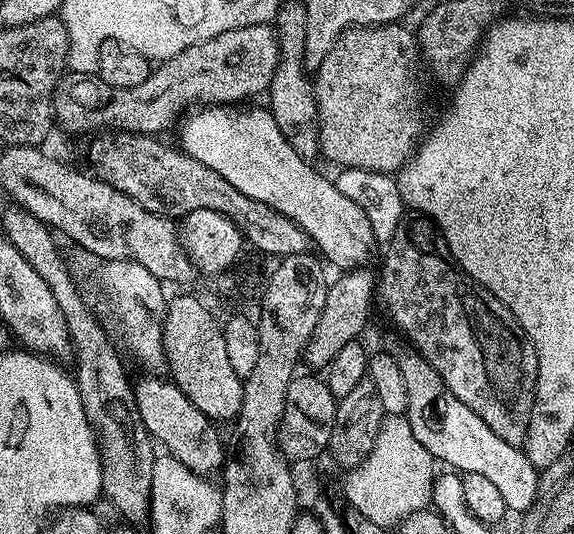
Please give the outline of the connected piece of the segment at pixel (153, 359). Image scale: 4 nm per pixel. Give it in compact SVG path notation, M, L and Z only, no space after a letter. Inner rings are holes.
M104 261L102 266L103 286L107 289L107 310L116 328L123 330L123 342L128 352L149 369L146 371L159 372L169 362L165 349L165 318L159 315L159 309L165 306L164 287L159 278L149 272L149 268L141 268L141 264L136 262Z

